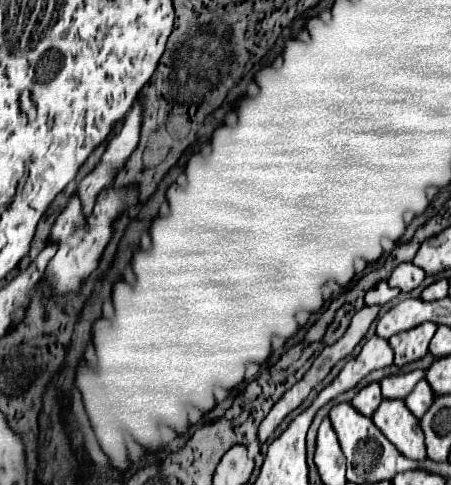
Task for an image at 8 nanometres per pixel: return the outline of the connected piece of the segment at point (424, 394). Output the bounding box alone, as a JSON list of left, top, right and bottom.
[405,382,433,418]

